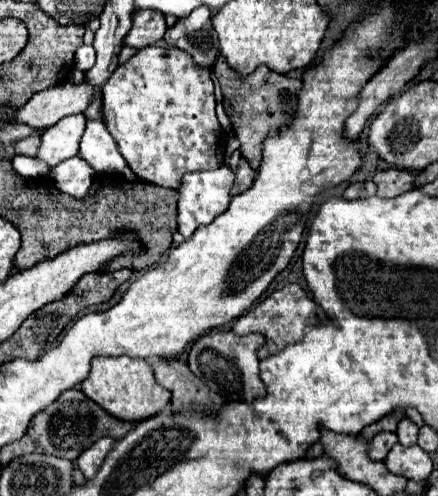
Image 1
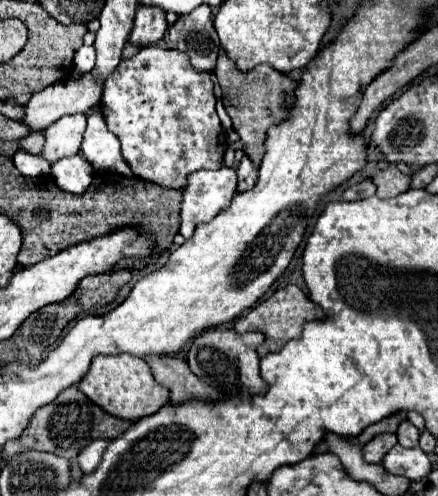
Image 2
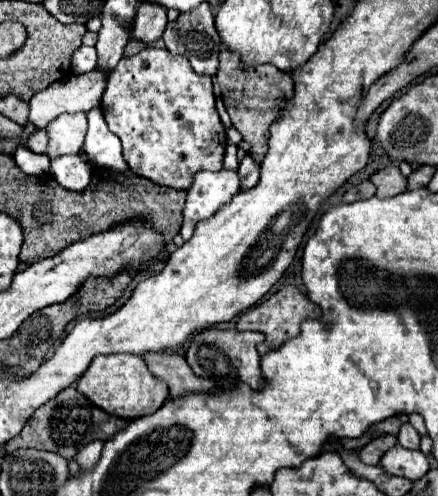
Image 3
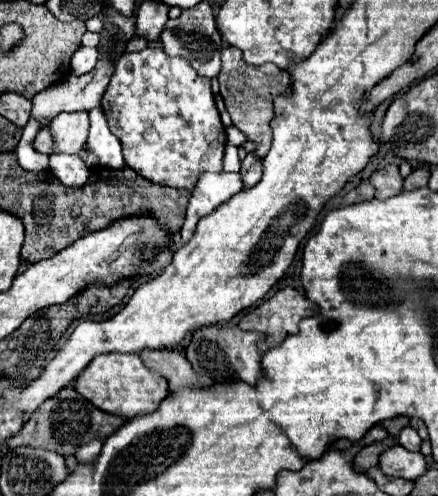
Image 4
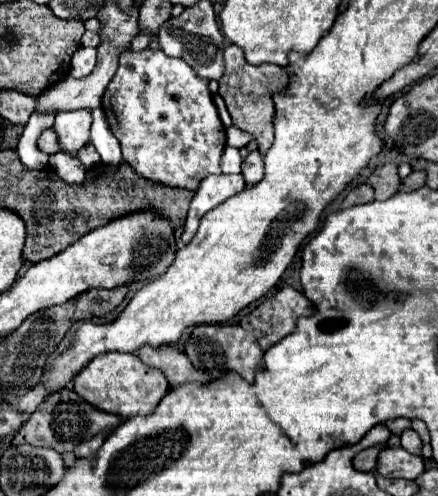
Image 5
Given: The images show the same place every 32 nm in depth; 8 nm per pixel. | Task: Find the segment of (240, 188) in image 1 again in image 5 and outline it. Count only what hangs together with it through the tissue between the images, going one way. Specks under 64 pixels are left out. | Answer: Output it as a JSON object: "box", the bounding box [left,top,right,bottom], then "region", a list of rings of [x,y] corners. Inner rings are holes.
{"box":[242,150,264,186],"region":[[[258,150],[250,152],[248,158],[244,160],[242,174],[244,174],[248,186],[252,186],[252,184],[256,184],[256,182],[260,182],[264,178],[264,156]]]}

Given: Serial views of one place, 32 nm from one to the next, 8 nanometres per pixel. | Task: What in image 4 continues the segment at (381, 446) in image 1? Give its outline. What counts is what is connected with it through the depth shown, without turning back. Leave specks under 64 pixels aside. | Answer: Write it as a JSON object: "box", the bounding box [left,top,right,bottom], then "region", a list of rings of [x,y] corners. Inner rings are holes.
{"box":[354,438,392,470],"region":[[[386,438],[386,440],[382,440],[382,442],[374,442],[374,444],[366,446],[366,448],[362,448],[362,450],[354,456],[354,464],[356,464],[358,468],[362,468],[362,470],[368,470],[368,468],[378,466],[378,456],[380,456],[388,446],[392,446],[392,438]]]}

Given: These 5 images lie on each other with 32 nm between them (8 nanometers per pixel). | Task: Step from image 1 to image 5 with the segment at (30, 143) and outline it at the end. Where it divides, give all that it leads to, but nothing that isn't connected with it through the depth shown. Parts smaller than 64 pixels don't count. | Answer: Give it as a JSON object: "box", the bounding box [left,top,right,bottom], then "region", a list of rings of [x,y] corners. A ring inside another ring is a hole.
{"box":[38,128,60,154],"region":[[[48,128],[42,132],[40,140],[38,140],[38,148],[44,150],[46,154],[56,154],[60,152],[60,144],[58,144],[58,136],[54,132],[54,128]]]}

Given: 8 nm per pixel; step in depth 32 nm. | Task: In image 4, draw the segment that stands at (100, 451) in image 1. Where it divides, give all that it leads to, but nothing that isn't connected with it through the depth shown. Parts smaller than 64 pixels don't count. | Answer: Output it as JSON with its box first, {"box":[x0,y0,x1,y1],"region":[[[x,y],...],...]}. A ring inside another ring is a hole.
{"box":[74,438,102,462],"region":[[[96,438],[96,440],[92,440],[92,442],[84,444],[84,446],[80,446],[74,456],[76,456],[78,462],[92,462],[92,460],[100,454],[100,448],[102,448],[102,440]]]}

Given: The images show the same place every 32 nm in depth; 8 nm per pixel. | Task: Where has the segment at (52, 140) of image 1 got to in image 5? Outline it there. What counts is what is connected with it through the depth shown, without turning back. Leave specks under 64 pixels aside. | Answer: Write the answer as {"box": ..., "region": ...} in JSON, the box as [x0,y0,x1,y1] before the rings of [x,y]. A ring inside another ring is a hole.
{"box":[54,110,92,152],"region":[[[70,110],[58,112],[54,130],[60,138],[60,146],[66,152],[78,152],[90,140],[90,126],[92,126],[92,110]]]}

